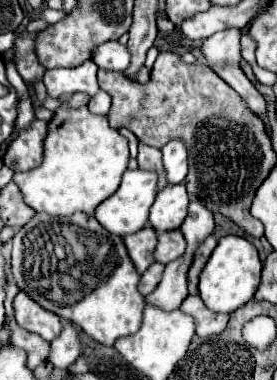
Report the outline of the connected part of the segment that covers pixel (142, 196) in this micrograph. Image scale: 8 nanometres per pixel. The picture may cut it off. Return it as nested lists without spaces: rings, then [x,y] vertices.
[[[127,169],[123,173],[123,181],[121,181],[119,189],[95,209],[93,217],[111,235],[119,235],[119,237],[131,235],[131,233],[143,229],[147,225],[149,209],[151,209],[151,205],[155,201],[155,195],[157,195],[157,177],[155,177],[155,173],[147,173],[147,171],[141,171],[141,169],[135,169],[135,171]]]

